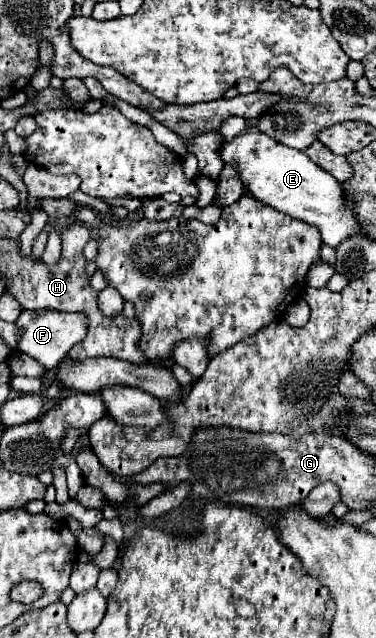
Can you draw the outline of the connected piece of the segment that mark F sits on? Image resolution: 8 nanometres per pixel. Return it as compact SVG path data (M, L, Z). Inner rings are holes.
M23 310L21 316L17 318L17 326L21 330L17 340L17 350L35 358L47 370L55 368L59 360L71 350L71 346L77 344L81 338L85 338L87 332L87 320L83 314L67 314L67 312L51 312L51 310L39 310L39 312Z

